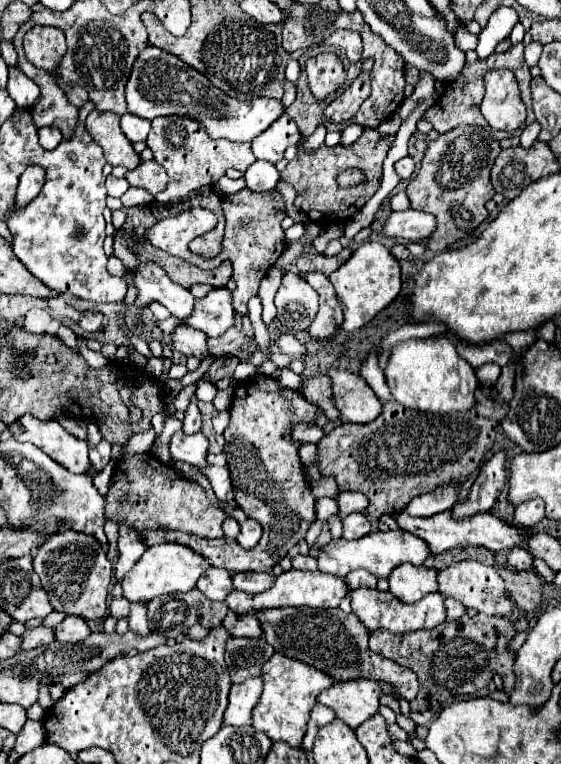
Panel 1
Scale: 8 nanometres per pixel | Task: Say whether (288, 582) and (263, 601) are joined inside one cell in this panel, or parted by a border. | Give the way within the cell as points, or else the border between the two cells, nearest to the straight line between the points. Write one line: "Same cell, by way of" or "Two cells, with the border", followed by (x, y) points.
Same cell, by way of (277, 592)

